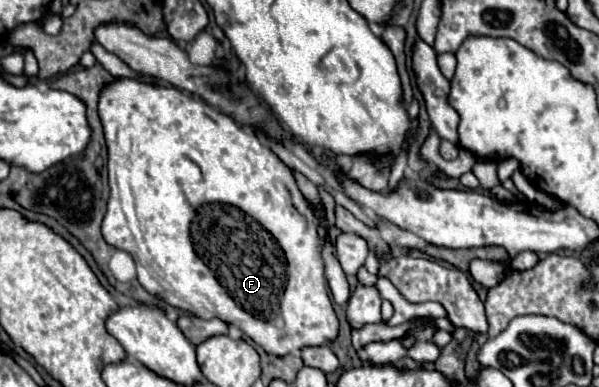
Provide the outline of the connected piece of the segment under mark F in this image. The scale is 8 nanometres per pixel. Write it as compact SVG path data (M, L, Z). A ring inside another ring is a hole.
M115 78L101 88L99 94L99 118L107 142L107 168L109 168L109 186L111 198L107 204L107 214L103 220L103 238L133 256L137 264L137 278L145 290L155 296L161 296L171 306L193 312L199 318L219 318L239 326L255 344L263 346L267 354L285 356L299 352L303 346L321 346L337 338L337 316L333 312L331 300L325 290L325 270L323 258L319 258L317 246L317 226L315 216L308 202L300 192L291 168L279 160L279 156L259 140L255 132L243 130L237 122L201 98L191 98L187 92L175 86L161 86L155 82L139 82L135 78Z

